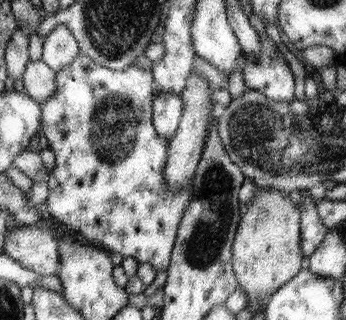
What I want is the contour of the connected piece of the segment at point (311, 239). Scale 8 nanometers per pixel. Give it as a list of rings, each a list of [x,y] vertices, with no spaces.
[[[309,188],[299,190],[305,195],[299,207],[301,210],[302,249],[304,249],[305,256],[309,258],[322,243],[329,228],[322,223],[317,214],[315,199],[310,194]]]

